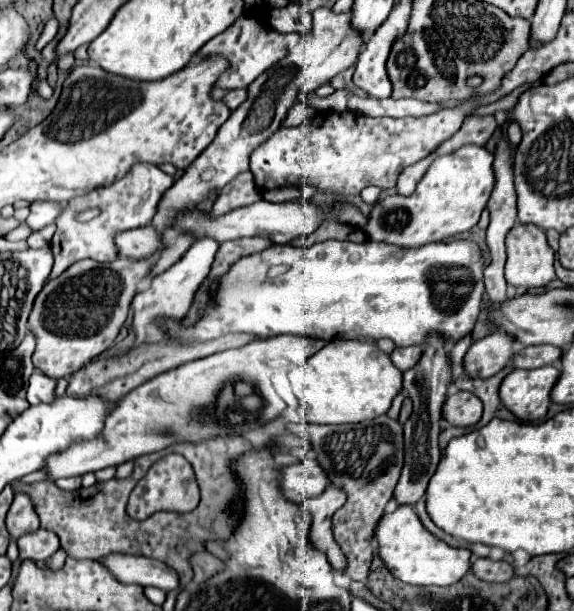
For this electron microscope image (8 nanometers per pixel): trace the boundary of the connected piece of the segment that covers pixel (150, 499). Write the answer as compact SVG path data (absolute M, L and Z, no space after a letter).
M166 455L162 459L158 459L148 473L136 483L136 487L130 493L130 501L128 501L128 513L134 519L146 519L156 511L192 511L200 501L200 489L196 483L196 475L194 469L190 467L190 463L182 457L182 455Z

